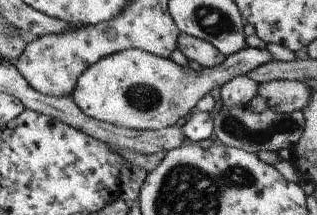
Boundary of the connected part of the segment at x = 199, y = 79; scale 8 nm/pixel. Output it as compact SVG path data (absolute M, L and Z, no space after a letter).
M243 47L219 65L195 71L175 64L171 59L157 57L139 48L129 48L106 55L79 75L71 92L73 103L83 115L103 123L133 130L160 130L175 125L183 115L194 110L195 104L212 89L273 59L266 49Z

